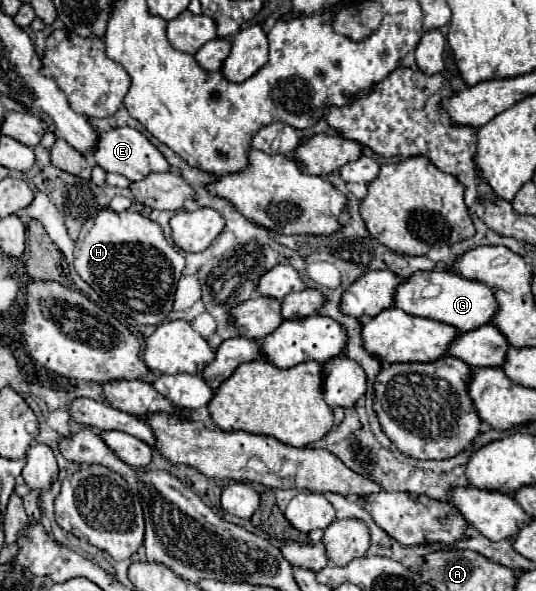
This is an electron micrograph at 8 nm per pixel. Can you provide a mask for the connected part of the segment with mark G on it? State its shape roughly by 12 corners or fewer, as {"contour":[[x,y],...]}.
{"contour":[[417,270],[393,306],[461,332],[489,324],[495,296],[451,270]]}

